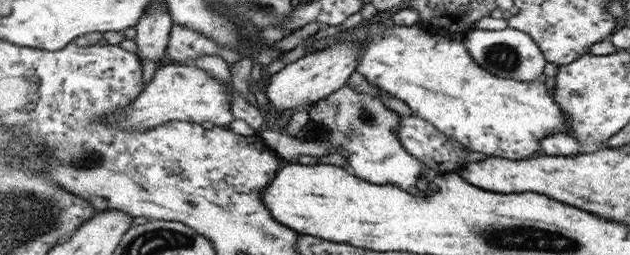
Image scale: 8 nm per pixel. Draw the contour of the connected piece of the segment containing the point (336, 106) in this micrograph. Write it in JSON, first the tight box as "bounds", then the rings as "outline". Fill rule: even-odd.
{"bounds":[259,83,430,188],"outline":[[[346,83],[325,99],[312,104],[310,120],[322,123],[329,130],[324,141],[306,142],[294,136],[283,135],[265,127],[259,132],[266,145],[284,163],[294,163],[298,155],[326,156],[328,148],[344,146],[348,152],[349,172],[355,177],[373,185],[396,185],[399,188],[414,187],[420,178],[430,173],[430,169],[402,147],[398,139],[398,117],[394,111],[371,95],[360,94]]]}

